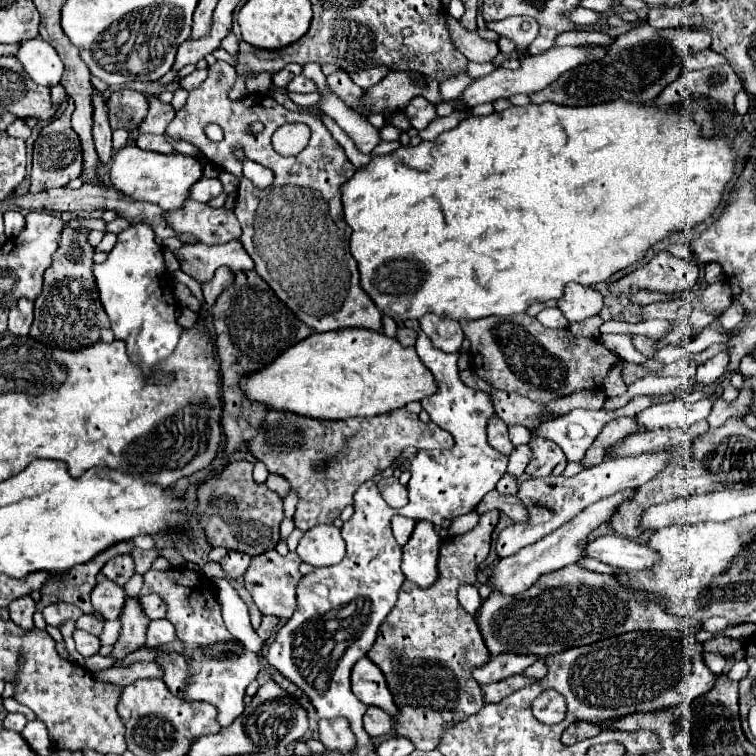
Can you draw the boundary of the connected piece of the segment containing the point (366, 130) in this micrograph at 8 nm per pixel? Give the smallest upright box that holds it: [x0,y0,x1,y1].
[321,97,381,155]

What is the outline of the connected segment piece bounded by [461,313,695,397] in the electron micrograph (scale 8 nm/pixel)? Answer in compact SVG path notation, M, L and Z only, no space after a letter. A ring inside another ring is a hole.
M527 313L511 317L483 317L477 321L461 321L465 337L471 341L473 371L489 381L495 389L515 391L523 397L565 397L575 391L591 391L603 387L609 371L621 363L621 377L627 385L641 377L681 377L683 381L693 379L695 363L691 357L681 363L665 365L659 371L649 371L643 365L623 361L595 339L583 339L569 333L569 329L543 327L537 317Z

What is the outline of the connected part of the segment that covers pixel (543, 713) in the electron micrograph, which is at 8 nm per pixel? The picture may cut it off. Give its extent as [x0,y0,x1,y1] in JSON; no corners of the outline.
[533,689,565,723]

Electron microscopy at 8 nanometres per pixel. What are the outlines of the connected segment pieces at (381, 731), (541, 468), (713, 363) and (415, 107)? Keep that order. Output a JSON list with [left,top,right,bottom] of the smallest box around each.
[[363,707,393,737],[525,439,565,477],[695,349,729,385],[403,97,439,131]]

